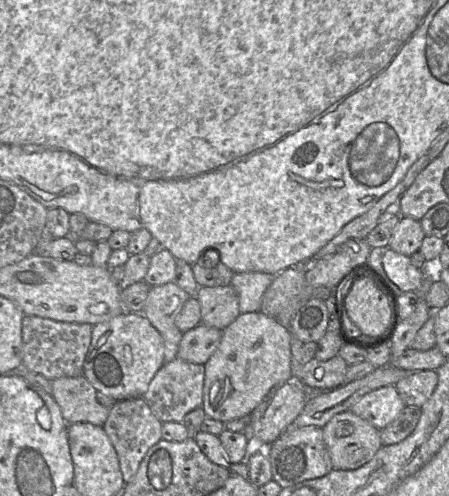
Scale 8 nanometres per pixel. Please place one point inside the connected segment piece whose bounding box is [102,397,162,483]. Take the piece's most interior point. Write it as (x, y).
(131, 426)

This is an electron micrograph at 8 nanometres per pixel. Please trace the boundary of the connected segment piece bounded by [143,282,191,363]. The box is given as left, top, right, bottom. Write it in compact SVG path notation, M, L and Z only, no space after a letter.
M169 282L152 286L146 298L143 315L163 338L165 363L177 358L183 333L176 327L175 319L190 296L174 282Z

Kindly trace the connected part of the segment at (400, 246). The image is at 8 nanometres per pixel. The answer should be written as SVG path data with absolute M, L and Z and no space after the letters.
M400 217L388 247L403 255L411 256L420 250L425 237L426 234L419 220Z

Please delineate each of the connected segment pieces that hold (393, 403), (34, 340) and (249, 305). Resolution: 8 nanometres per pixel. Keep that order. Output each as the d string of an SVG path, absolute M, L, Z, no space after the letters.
M388 385L364 395L350 411L381 430L392 423L405 406L396 387Z
M24 315L22 320L22 365L50 381L60 377L83 375L84 361L92 337L91 324L54 321Z
M263 272L234 273L230 285L238 295L240 313L260 311L263 294L274 276Z

